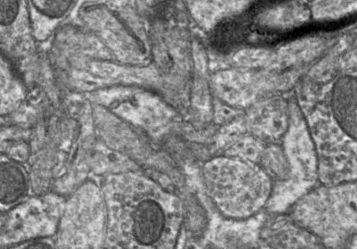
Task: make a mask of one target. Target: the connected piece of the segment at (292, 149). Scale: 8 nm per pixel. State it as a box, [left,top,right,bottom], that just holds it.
[264,95,319,216]

